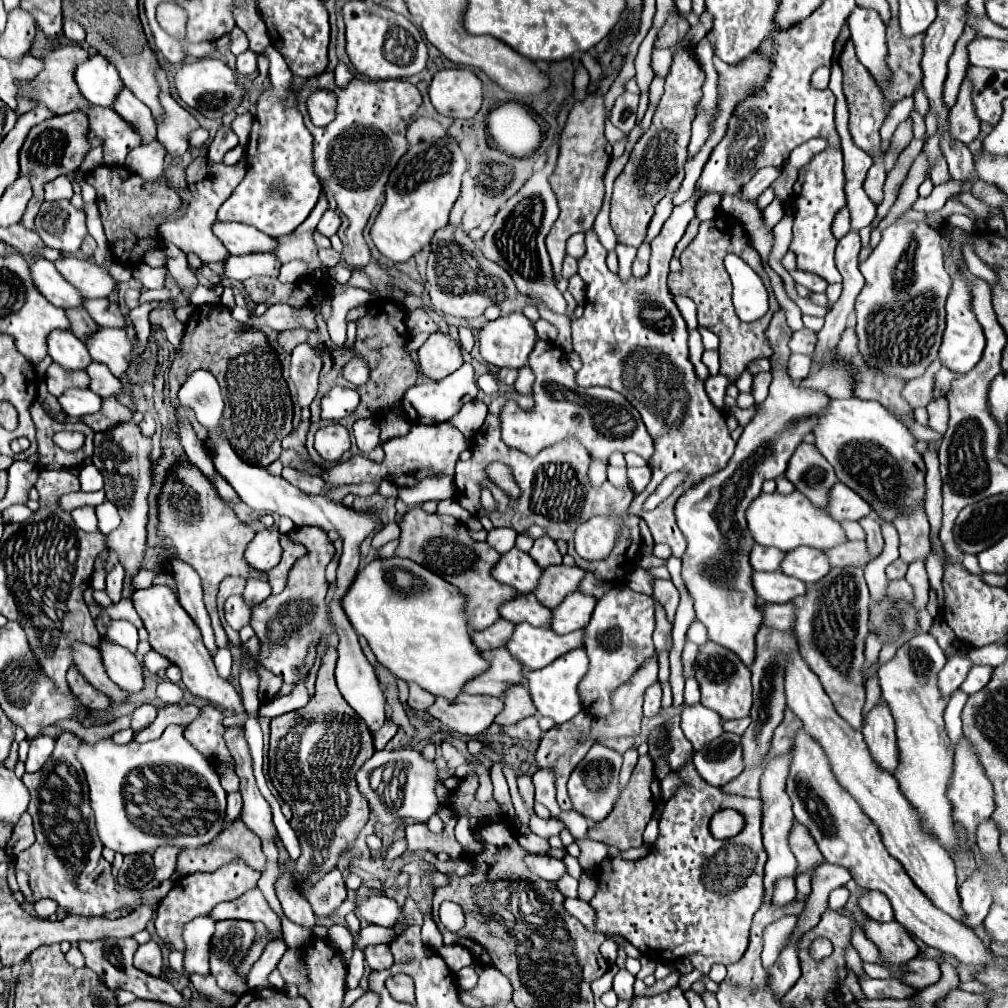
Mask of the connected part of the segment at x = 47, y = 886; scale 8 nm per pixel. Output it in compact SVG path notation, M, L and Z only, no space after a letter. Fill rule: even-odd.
M62 732L56 738L56 748L52 752L52 756L48 758L48 762L42 766L40 772L34 774L24 774L22 782L26 784L26 788L30 790L30 806L28 812L34 818L34 832L36 832L36 842L20 852L16 856L16 872L24 870L28 874L28 884L34 892L34 900L40 898L52 898L60 904L60 908L68 910L68 914L80 914L80 916L104 916L108 912L114 912L118 908L122 908L122 904L128 904L124 898L120 898L122 894L116 892L114 888L114 880L110 874L110 864L102 858L102 842L96 830L96 822L94 822L94 814L90 808L90 796L88 796L88 782L86 782L86 774L82 770L82 764L76 758L76 750L80 748L80 738L72 732ZM104 874L104 884L98 882L98 878Z

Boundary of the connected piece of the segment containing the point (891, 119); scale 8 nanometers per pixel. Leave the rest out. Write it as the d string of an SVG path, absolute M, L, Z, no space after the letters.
M910 96L910 98L900 100L900 102L890 110L890 114L888 114L888 118L886 118L884 126L882 126L882 152L886 152L886 150L888 150L890 138L894 136L894 132L896 132L898 124L900 124L900 122L904 122L904 120L908 118L908 114L912 112L912 108L914 108L914 98Z

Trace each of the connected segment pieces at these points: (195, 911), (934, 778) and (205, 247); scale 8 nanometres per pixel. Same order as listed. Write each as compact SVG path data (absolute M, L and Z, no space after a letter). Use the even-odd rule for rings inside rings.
M236 860L228 866L222 866L220 870L206 874L206 872L196 872L196 874L188 874L182 876L180 880L176 880L174 888L168 892L168 896L160 902L158 906L158 918L156 918L156 932L158 936L172 944L176 950L184 952L184 938L182 938L182 930L184 924L194 920L196 916L204 916L210 914L212 908L220 902L228 902L228 900L236 900L240 894L244 894L244 890L250 890L252 886L256 886L260 878L260 872L252 870L250 866L244 866L244 862Z
M922 634L912 644L902 646L892 660L880 666L878 678L882 696L890 706L890 712L896 720L896 734L900 746L900 774L896 780L900 782L900 790L904 796L928 818L928 826L936 838L946 846L948 852L956 846L956 826L952 822L952 804L946 798L948 778L952 776L952 750L950 740L944 728L944 708L946 700L940 696L936 688L938 672L944 668L946 656L938 642L930 634Z
M200 158L196 162L192 162L186 169L187 186L184 189L174 187L178 194L180 194L181 199L186 200L190 204L188 212L178 222L162 224L158 228L158 234L164 240L176 244L186 254L196 254L204 264L206 262L224 262L226 256L228 256L228 252L224 250L222 242L212 234L212 222L216 220L218 208L230 198L230 194L234 192L234 188L242 182L244 174L246 174L246 170L240 164L226 166L223 163L208 162L208 158L202 158L202 162L200 162Z

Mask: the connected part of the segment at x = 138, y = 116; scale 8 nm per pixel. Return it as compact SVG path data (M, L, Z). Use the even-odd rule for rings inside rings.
M122 88L122 92L116 96L114 110L132 126L136 126L136 130L140 130L142 142L156 140L156 122L150 114L150 108L142 104L128 88Z

